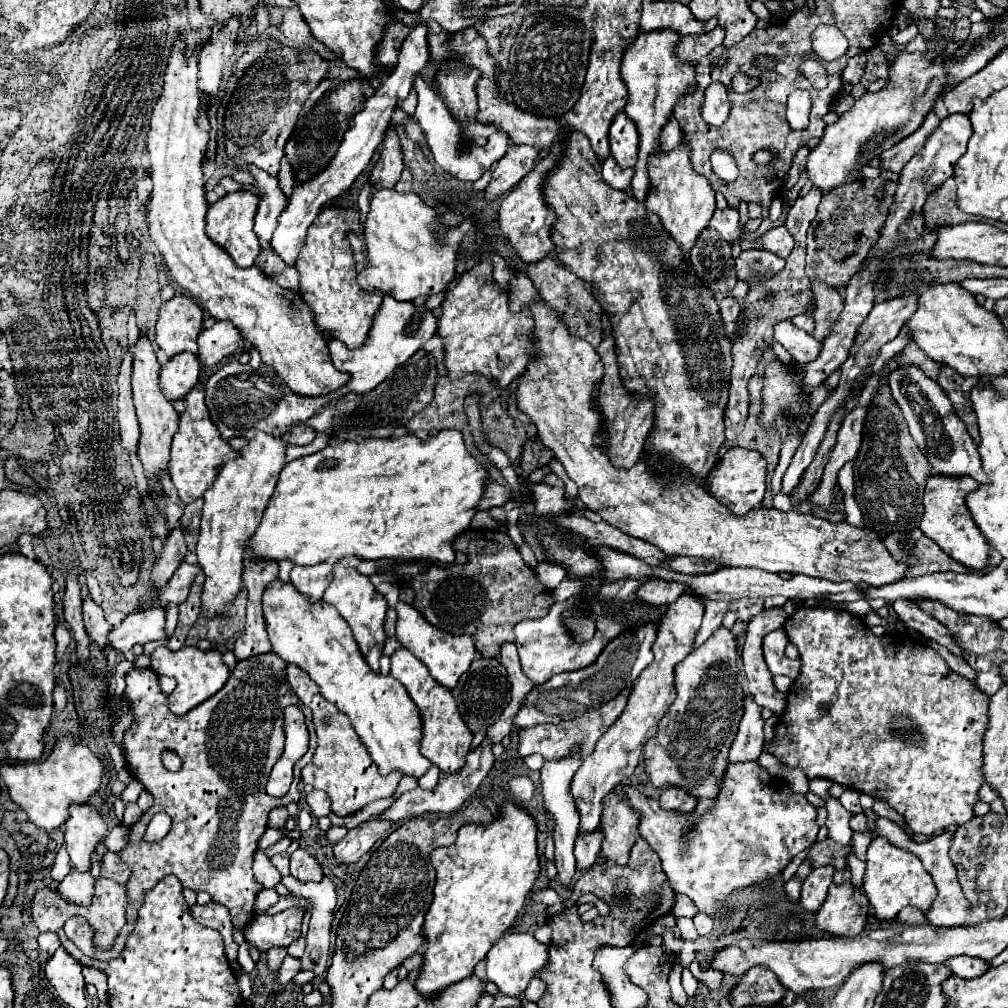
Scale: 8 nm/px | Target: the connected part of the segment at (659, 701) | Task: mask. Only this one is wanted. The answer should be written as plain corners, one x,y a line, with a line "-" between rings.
685,592
673,602
673,606
669,606
665,616
661,618
661,624
657,630
657,640
653,644
653,654
655,654
653,664
649,664
649,668
645,668
645,672
641,672
641,676
637,678
637,682
631,688
631,696
629,696
629,702
627,702
623,714
597,740
593,754
589,754
581,762
581,768
575,772
573,782
571,782
571,796
577,804
577,814
581,818
579,834
593,832
597,828
599,816
601,816
601,800
609,792
613,792
613,788
617,784
625,782
633,774
633,770
639,762
639,756
641,756
641,748
645,746
645,742
649,738
655,736
657,722
661,720
661,716
665,716
665,712
673,704
675,692
677,692
675,684
673,684
675,664
679,664
693,650
695,636
697,636
701,620
703,620
703,610
705,610
703,602
705,600
701,600
701,596
693,596
693,592

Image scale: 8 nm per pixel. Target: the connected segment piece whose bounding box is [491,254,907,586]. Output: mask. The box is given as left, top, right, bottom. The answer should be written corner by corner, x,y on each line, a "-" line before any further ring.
491,254
491,258
493,258
493,278
497,280
497,284
501,284
501,286
505,286
505,284
509,284
509,288
511,288
511,310
513,312
519,312
519,308
523,308
523,306
527,306
527,304
531,304
533,308
531,308
531,312
533,312
533,318
535,318
535,338
537,338
537,352
535,352
535,358
529,362
529,366
527,366
527,370
525,370
525,374
519,378
519,386
517,386
517,406
519,406
519,410
521,412
525,412
531,420
533,420
533,424
537,426
537,436
539,436
539,440
547,446
547,448
551,448
553,450
553,454
555,454
555,458
559,458
559,462
565,466
565,470
567,470
567,474
569,474
569,478
577,484
577,488
579,488
579,492
577,492
577,500
581,500
589,510
595,510
607,524
611,524
611,526
615,526
615,528
619,528
621,532
625,532
625,534
629,534
629,536
633,536
633,538
639,538
639,540
645,540
645,542
649,542
649,544
655,544
663,554
667,554
667,556
699,556
699,558
705,558
705,560
709,560
709,562
715,562
715,564
721,564
721,566
743,566
743,568
759,568
759,570
765,570
765,572
775,572
775,574
781,574
781,572
791,572
791,574
807,574
807,576
815,576
815,578
825,578
825,580
833,580
833,582
841,582
841,580
851,580
851,582
855,582
855,584
859,584
859,582
867,582
869,586
883,586
883,584
891,584
891,582
895,582
895,580
899,580
899,578
903,578
905,576
905,572
907,572
907,564
899,564
899,562
895,562
893,558
891,558
891,554
887,552
887,548
881,544
881,536
877,534
877,532
873,532
873,530
861,530
861,528
855,528
855,526
851,526
851,524
847,524
847,522
829,522
829,520
825,520
825,518
817,518
817,516
813,516
813,514
801,514
801,512
797,512
797,510
789,510
789,512
783,512
783,510
777,510
777,508
765,508
765,506
759,506
759,508
753,508
751,512
747,512
747,516
735,516
735,514
731,514
729,512
729,508
725,508
725,506
721,506
721,502
719,500
715,500
707,490
705,490
705,486
701,486
699,482
695,482
693,478
689,478
687,476
687,472
685,472
685,468
681,470
681,472
669,472
669,482
667,482
667,476
657,476
657,470
655,470
655,464
653,464
653,458
649,458
649,456
645,456
645,454
641,454
641,458
637,460
637,464
633,466
633,468
617,468
615,464
613,464
613,460
609,460
609,454
607,454
607,448
605,448
605,442
601,442
601,444
593,444
593,438
595,436
605,436
603,434
603,416
601,416
601,410
597,408
597,400
595,400
595,388
599,386
599,382
601,382
601,376
603,376
603,364
601,364
601,358
599,358
599,354
597,354
597,350
589,344
589,342
585,342
585,340
579,340
579,338
573,338
571,334
569,334
569,330
565,328
565,324
561,322
561,318
559,318
559,314
553,310
553,308
549,308
549,306
545,306
543,304
543,300
539,298
539,294
537,294
537,290
535,290
535,286
533,286
533,282
529,280
529,278
525,278
525,276
513,276
511,274
511,270
509,270
509,266
505,264
505,260
499,256
499,254

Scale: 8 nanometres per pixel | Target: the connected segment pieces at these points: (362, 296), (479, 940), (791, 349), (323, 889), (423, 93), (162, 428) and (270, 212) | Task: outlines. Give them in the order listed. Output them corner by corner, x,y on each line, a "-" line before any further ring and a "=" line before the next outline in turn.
335,206
323,208
309,226
305,248
301,248
295,264
301,292
315,312
315,324
321,332
329,332
331,338
341,340
347,348
361,348
361,344
365,344
369,320
373,320
383,300
383,292
365,292
355,280
357,272
353,250
345,232
359,232
359,228
361,222
357,210
343,210
=
505,804
501,816
491,826
467,824
457,832
457,840
447,848
437,848
431,854
431,864
437,872
437,884
433,890
433,902
423,924
423,964
415,980
415,988
421,996
435,996
445,988
469,978
477,962
485,960
489,948
513,926
517,914
523,908
525,896
531,892
535,878
539,876
537,858
537,826
533,818
517,808
=
783,320
775,326
775,340
785,346
785,350
799,362
807,364
817,358
817,352
821,352
821,342
817,342
811,334
797,328
793,322
=
285,876
281,878
283,886
297,896
305,896
311,902
311,918
309,918
309,930
307,930
307,946
305,952
301,956
301,970
311,970
317,976
323,976
327,970
327,960
329,960
329,930
331,930
331,922
333,922
333,910
337,904
337,892
335,892
335,884
329,876
323,876
321,882
301,882
293,876
=
421,74
413,76
413,88
417,92
417,110
413,114
413,120
419,124
419,128
423,130
425,138
427,138
427,144
433,152
433,158
435,162
445,168
449,174
457,176
459,180
465,180
465,182
475,182
481,178
483,172
487,172
489,168
493,168
493,164
505,156
507,152
507,146
509,146
509,138
505,136
505,132
493,132
489,142
484,146
478,146
477,144
467,144
467,150
463,150
463,138
461,138
461,130
459,126
455,124
453,116
449,114
447,106
443,104
441,96
433,90
433,86
429,82
425,82
425,78
=
141,334
137,338
137,342
129,348
129,352
133,352
133,376
131,376
133,406
135,406
139,428
141,428
141,440
139,440
139,448
137,448
137,458
141,460
141,464
145,468
147,482
155,484
155,480
159,476
159,470
167,468
169,446
171,446
173,434
177,432
179,414
173,410
171,402
159,390
161,364
157,362
157,356
155,356
155,350
153,350
149,338
145,334
=
241,164
239,170
245,170
255,178
255,188
261,194
259,208
255,214
255,234
259,236
261,242
269,242
277,228
277,218
287,206
287,198
279,188
277,178
269,176
265,170
247,164

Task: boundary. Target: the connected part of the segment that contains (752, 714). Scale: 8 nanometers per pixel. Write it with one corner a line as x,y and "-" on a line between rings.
751,698
745,700
745,714
741,718
739,732
729,750
729,764
749,762
759,758
763,748
763,718
759,710
761,708

